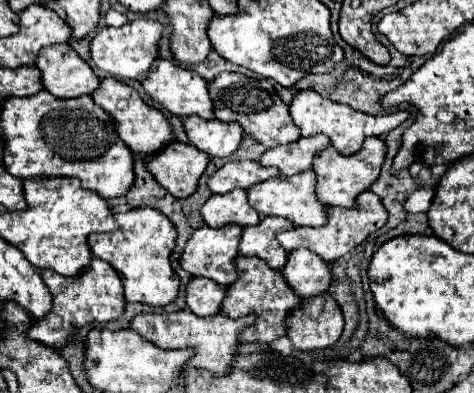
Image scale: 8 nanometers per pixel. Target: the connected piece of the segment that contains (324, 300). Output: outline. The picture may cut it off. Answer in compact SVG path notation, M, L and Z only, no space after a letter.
M328 293L304 299L300 309L292 311L286 323L288 339L302 351L332 347L344 329L342 311Z

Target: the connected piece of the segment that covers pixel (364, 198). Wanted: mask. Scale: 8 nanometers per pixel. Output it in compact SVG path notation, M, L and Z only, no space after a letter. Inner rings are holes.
M364 191L362 195L358 195L356 199L356 207L354 209L342 209L342 207L328 207L328 221L322 227L294 227L292 231L284 231L278 235L280 245L286 251L294 251L298 247L306 247L314 253L318 253L324 261L332 263L338 257L342 257L344 253L348 253L350 249L354 249L356 245L360 245L370 233L378 231L388 219L388 213L384 209L384 205L380 203L380 197L372 191Z

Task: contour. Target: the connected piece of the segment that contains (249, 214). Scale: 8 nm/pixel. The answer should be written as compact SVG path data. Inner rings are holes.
M244 189L230 191L228 195L212 195L204 207L202 217L208 227L224 227L224 225L256 225L260 223L258 211L248 203L248 195Z

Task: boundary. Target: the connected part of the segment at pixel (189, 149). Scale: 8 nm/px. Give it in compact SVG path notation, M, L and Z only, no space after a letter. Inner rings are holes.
M174 141L162 149L160 155L150 157L148 171L168 193L178 199L186 199L196 193L198 179L206 171L208 163L210 155L204 155L192 145Z

